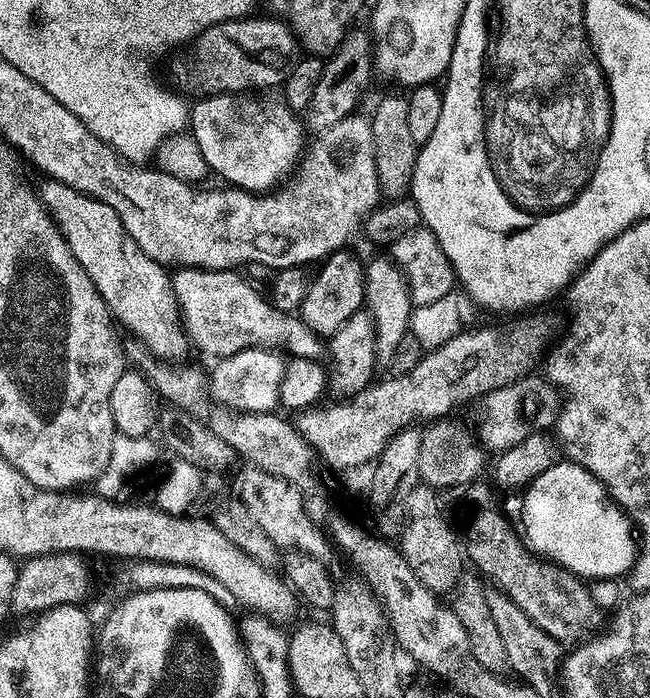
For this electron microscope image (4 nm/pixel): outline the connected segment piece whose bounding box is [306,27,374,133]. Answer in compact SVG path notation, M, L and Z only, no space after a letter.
M353 27L344 35L344 41L336 47L336 51L324 60L324 73L322 78L318 78L314 98L310 98L306 113L309 129L316 128L317 133L322 133L360 108L360 99L372 80L372 72L374 73L374 40L365 29L364 32Z

